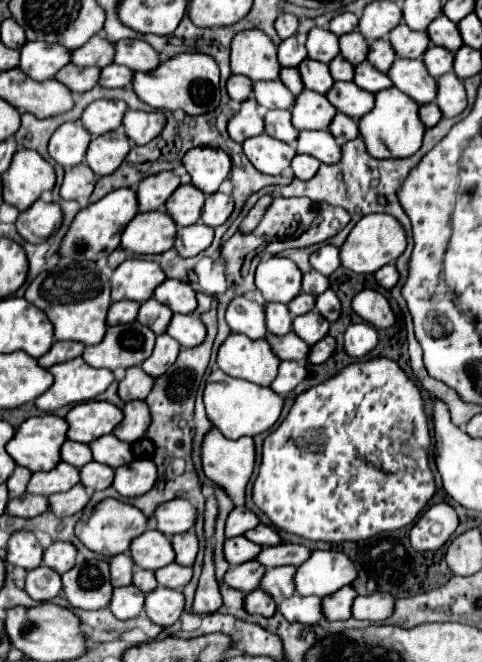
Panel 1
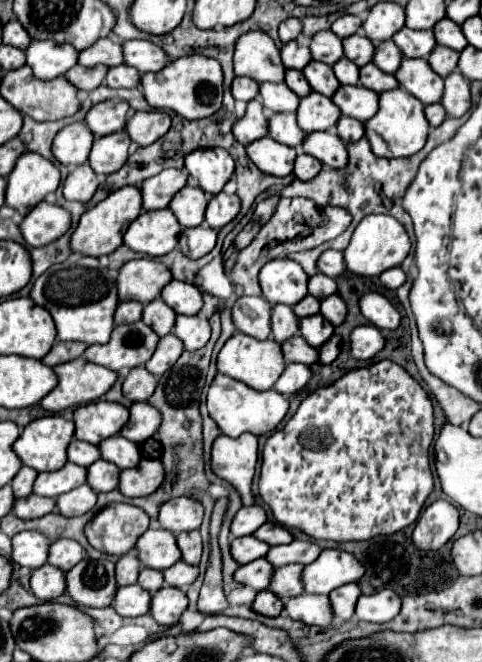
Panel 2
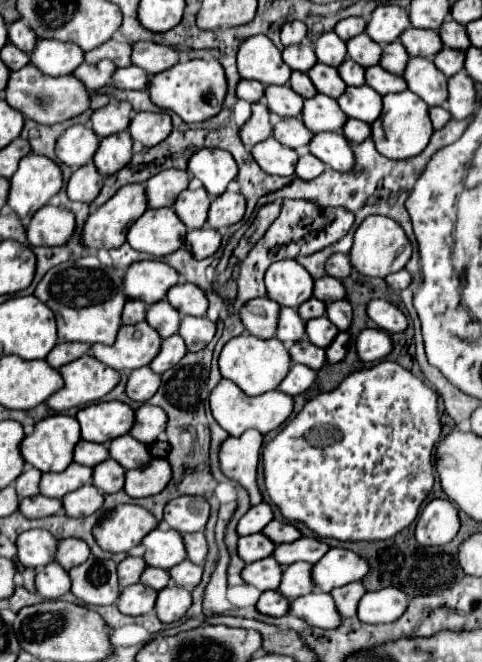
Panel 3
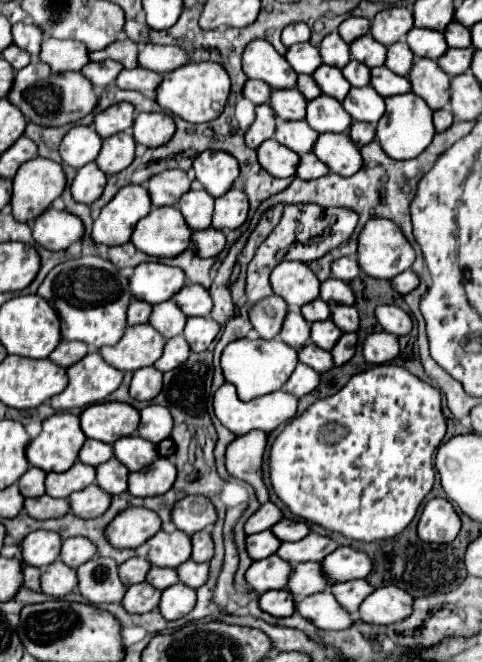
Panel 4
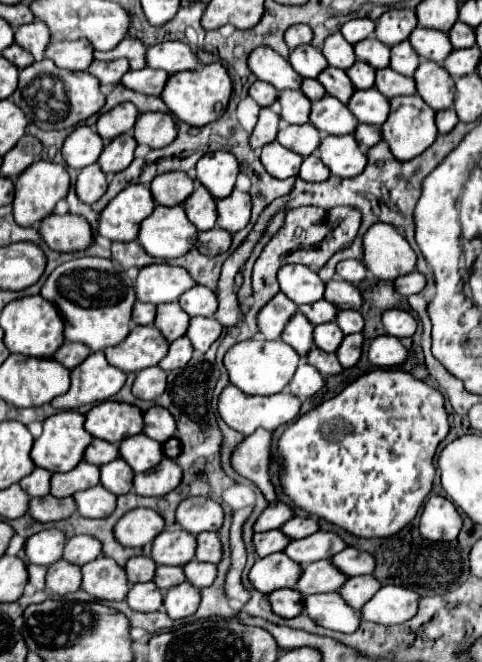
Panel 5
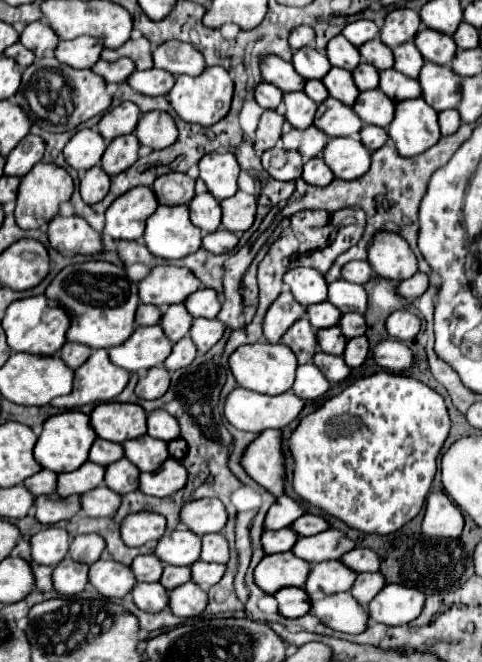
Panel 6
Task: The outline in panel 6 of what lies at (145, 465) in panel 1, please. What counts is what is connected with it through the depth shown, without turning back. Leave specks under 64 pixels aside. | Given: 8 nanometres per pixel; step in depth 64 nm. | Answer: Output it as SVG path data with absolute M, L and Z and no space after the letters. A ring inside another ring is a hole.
M168 458L160 466L160 470L140 474L140 490L150 496L166 498L166 496L172 496L174 492L182 490L186 480L188 480L188 472L182 466L182 462Z

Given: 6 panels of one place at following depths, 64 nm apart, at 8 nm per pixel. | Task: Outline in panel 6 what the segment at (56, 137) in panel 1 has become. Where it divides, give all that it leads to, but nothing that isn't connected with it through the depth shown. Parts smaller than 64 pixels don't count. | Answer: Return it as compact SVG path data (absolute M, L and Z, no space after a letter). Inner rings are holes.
M82 128L66 144L64 156L74 170L86 172L92 166L100 164L104 150L106 150L106 140L100 136L100 132L92 128Z

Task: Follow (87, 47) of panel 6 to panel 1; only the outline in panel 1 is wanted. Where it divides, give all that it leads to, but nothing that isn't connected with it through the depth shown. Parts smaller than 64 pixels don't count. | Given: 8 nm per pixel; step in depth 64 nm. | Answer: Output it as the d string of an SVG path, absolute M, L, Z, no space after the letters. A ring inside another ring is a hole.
M26 42L20 52L20 68L38 82L54 78L60 68L70 64L70 50L62 48L62 44Z

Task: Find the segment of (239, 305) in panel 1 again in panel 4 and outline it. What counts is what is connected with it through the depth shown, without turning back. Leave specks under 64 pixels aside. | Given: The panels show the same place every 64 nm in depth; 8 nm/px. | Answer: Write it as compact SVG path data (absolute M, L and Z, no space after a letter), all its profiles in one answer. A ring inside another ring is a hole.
M268 296L266 300L254 304L254 308L250 310L250 320L260 338L272 340L280 334L286 312L288 304L282 300L282 296Z

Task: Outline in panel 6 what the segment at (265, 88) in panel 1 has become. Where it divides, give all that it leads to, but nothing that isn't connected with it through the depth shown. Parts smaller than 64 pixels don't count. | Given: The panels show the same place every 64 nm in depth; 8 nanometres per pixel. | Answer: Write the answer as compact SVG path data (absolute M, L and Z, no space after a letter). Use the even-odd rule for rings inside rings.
M288 92L284 94L284 104L286 104L286 120L294 128L308 128L314 122L314 112L316 112L316 102L312 102L304 92Z

